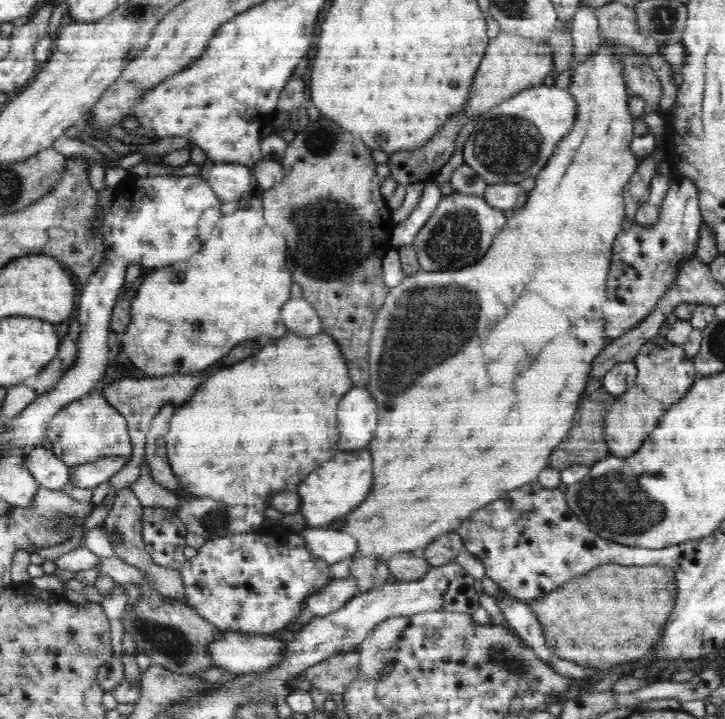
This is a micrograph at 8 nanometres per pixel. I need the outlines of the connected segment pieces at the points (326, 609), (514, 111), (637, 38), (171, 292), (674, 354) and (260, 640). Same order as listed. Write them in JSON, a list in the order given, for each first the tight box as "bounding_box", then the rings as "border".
[{"bounding_box":[304,576,360,616],"border":[[[352,576],[336,579],[328,584],[324,591],[308,596],[304,609],[308,609],[315,616],[328,616],[328,614],[340,610],[346,602],[350,602],[358,594],[360,594],[358,579]]]},{"bounding_box":[463,84,576,185],"border":[[[555,84],[538,85],[516,92],[508,100],[480,114],[463,148],[463,162],[489,185],[518,184],[530,176],[536,178],[551,160],[560,140],[571,132],[576,112],[574,95]]]},{"bounding_box":[597,1,661,54],"border":[[[610,1],[599,8],[597,16],[603,38],[629,46],[638,54],[661,54],[660,43],[640,31],[633,8]]]},{"bounding_box":[119,208,294,377],"border":[[[250,208],[237,209],[228,216],[222,216],[218,220],[217,226],[211,233],[210,239],[204,246],[203,250],[193,255],[191,259],[181,263],[173,263],[168,267],[156,268],[156,271],[145,273],[144,282],[140,284],[138,293],[131,300],[131,318],[126,328],[126,332],[119,337],[119,346],[124,349],[122,353],[128,355],[128,362],[136,366],[144,372],[146,377],[165,377],[173,374],[186,373],[192,374],[196,371],[203,371],[208,369],[212,364],[219,363],[218,360],[222,356],[226,356],[234,346],[242,344],[245,341],[252,341],[252,338],[260,336],[258,328],[262,324],[272,324],[276,320],[281,320],[280,308],[287,303],[290,298],[292,285],[294,280],[292,273],[287,269],[287,246],[285,244],[285,237],[281,233],[277,233],[267,224],[263,215],[263,209],[257,210]]]},{"bounding_box":[605,336,699,456],"border":[[[656,336],[647,340],[636,359],[637,377],[622,394],[616,396],[614,404],[605,416],[605,441],[612,456],[632,456],[648,434],[658,426],[658,418],[674,404],[682,400],[699,378],[693,361],[684,353],[682,346],[668,342],[667,337]]]},{"bounding_box":[211,631,284,674],"border":[[[221,631],[219,640],[211,643],[211,660],[224,670],[236,674],[248,674],[250,672],[264,672],[274,666],[278,666],[278,658],[284,650],[284,641],[271,636],[252,636],[239,634],[238,632]]]}]

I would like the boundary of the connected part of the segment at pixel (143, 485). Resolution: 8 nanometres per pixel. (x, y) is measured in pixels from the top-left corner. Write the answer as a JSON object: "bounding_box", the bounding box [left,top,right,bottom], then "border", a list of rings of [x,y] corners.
{"bounding_box":[130,462,178,514],"border":[[[142,462],[140,466],[140,478],[136,482],[130,484],[130,489],[139,499],[143,506],[159,506],[166,510],[173,510],[178,514],[178,498],[174,491],[170,491],[163,486],[160,486],[150,474],[147,462]]]}

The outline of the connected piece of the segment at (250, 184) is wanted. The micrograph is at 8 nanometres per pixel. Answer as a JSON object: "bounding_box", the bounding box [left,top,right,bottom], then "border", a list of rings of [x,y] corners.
{"bounding_box":[203,162,260,203],"border":[[[216,162],[205,170],[203,176],[223,203],[239,202],[243,196],[253,196],[260,192],[251,167],[242,164]]]}

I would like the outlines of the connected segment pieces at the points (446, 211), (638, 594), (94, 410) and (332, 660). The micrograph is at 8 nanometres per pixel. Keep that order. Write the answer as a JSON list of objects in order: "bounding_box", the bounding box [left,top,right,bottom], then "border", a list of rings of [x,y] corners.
[{"bounding_box":[412,192,507,272],"border":[[[453,192],[441,196],[433,216],[416,234],[412,247],[417,253],[421,269],[426,272],[460,270],[474,266],[489,252],[498,232],[507,226],[507,218],[500,209],[492,208],[483,196]]]},{"bounding_box":[529,563,677,669],"border":[[[616,563],[602,564],[593,568],[590,572],[586,572],[586,574],[583,574],[582,576],[571,578],[568,582],[562,584],[562,586],[556,588],[555,591],[546,594],[546,596],[532,600],[532,602],[529,603],[529,606],[534,611],[538,622],[541,624],[541,631],[543,632],[547,646],[561,659],[597,669],[606,669],[610,667],[615,669],[618,664],[637,661],[652,653],[652,650],[654,650],[656,644],[658,644],[658,640],[662,638],[662,628],[664,628],[664,624],[666,624],[666,620],[668,620],[672,608],[674,608],[677,596],[676,577],[673,568],[659,565],[653,566],[658,566],[658,568],[632,568],[632,566],[624,566]]]},{"bounding_box":[47,389,133,468],"border":[[[96,389],[60,410],[50,420],[47,436],[52,443],[54,454],[69,468],[99,458],[115,456],[130,458],[133,453],[127,420],[110,403],[106,402],[104,395],[98,393]]]},{"bounding_box":[303,650,360,697],"border":[[[356,650],[333,654],[318,664],[310,665],[303,676],[311,686],[334,697],[341,697],[345,688],[356,680],[360,657]]]}]

